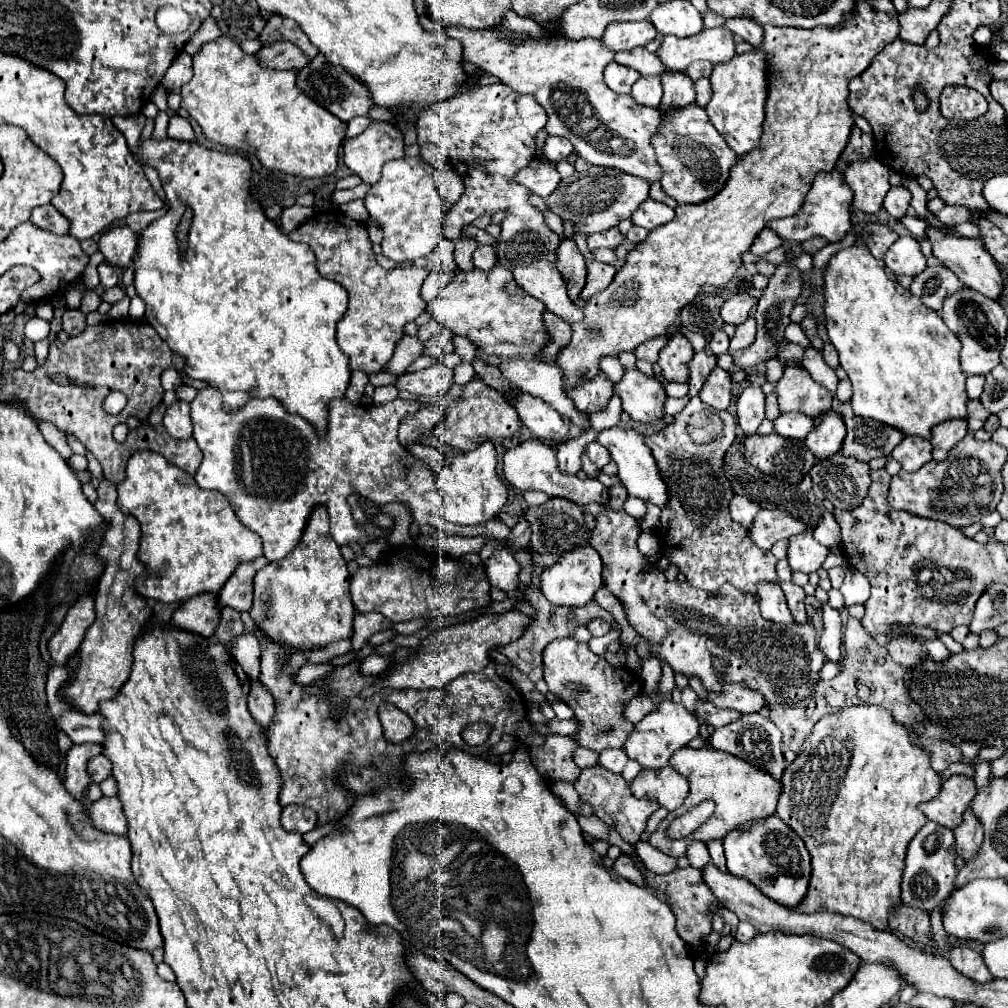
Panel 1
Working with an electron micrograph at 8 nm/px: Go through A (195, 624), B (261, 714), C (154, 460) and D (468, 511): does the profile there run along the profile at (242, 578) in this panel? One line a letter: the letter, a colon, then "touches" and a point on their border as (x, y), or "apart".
A: touches (218, 600)
B: apart
C: touches (236, 568)
D: apart

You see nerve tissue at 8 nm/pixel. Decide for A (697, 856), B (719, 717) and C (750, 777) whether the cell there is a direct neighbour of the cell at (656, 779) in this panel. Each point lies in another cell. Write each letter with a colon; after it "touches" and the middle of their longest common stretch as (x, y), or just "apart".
A: apart
B: apart
C: touches (688, 786)

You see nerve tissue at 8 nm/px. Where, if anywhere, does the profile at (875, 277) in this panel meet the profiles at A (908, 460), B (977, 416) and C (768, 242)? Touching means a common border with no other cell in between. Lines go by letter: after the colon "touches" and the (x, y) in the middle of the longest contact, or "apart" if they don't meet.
A: touches (917, 435)
B: touches (966, 408)
C: apart

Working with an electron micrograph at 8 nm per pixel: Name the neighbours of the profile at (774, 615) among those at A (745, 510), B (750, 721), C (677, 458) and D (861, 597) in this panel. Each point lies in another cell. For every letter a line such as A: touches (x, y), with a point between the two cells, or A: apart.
A: apart
B: apart
C: touches (763, 582)
D: apart

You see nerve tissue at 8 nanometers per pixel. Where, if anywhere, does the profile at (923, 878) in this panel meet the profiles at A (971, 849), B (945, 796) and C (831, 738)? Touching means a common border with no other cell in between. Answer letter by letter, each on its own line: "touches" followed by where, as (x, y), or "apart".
A: touches (954, 843)
B: touches (940, 824)
C: touches (904, 860)

